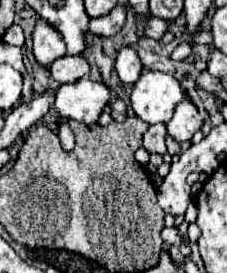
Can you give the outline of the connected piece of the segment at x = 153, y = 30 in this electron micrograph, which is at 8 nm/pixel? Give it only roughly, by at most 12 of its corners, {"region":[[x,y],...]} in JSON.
{"region":[[150,17],[144,25],[144,35],[162,39],[168,23],[158,17]]}

